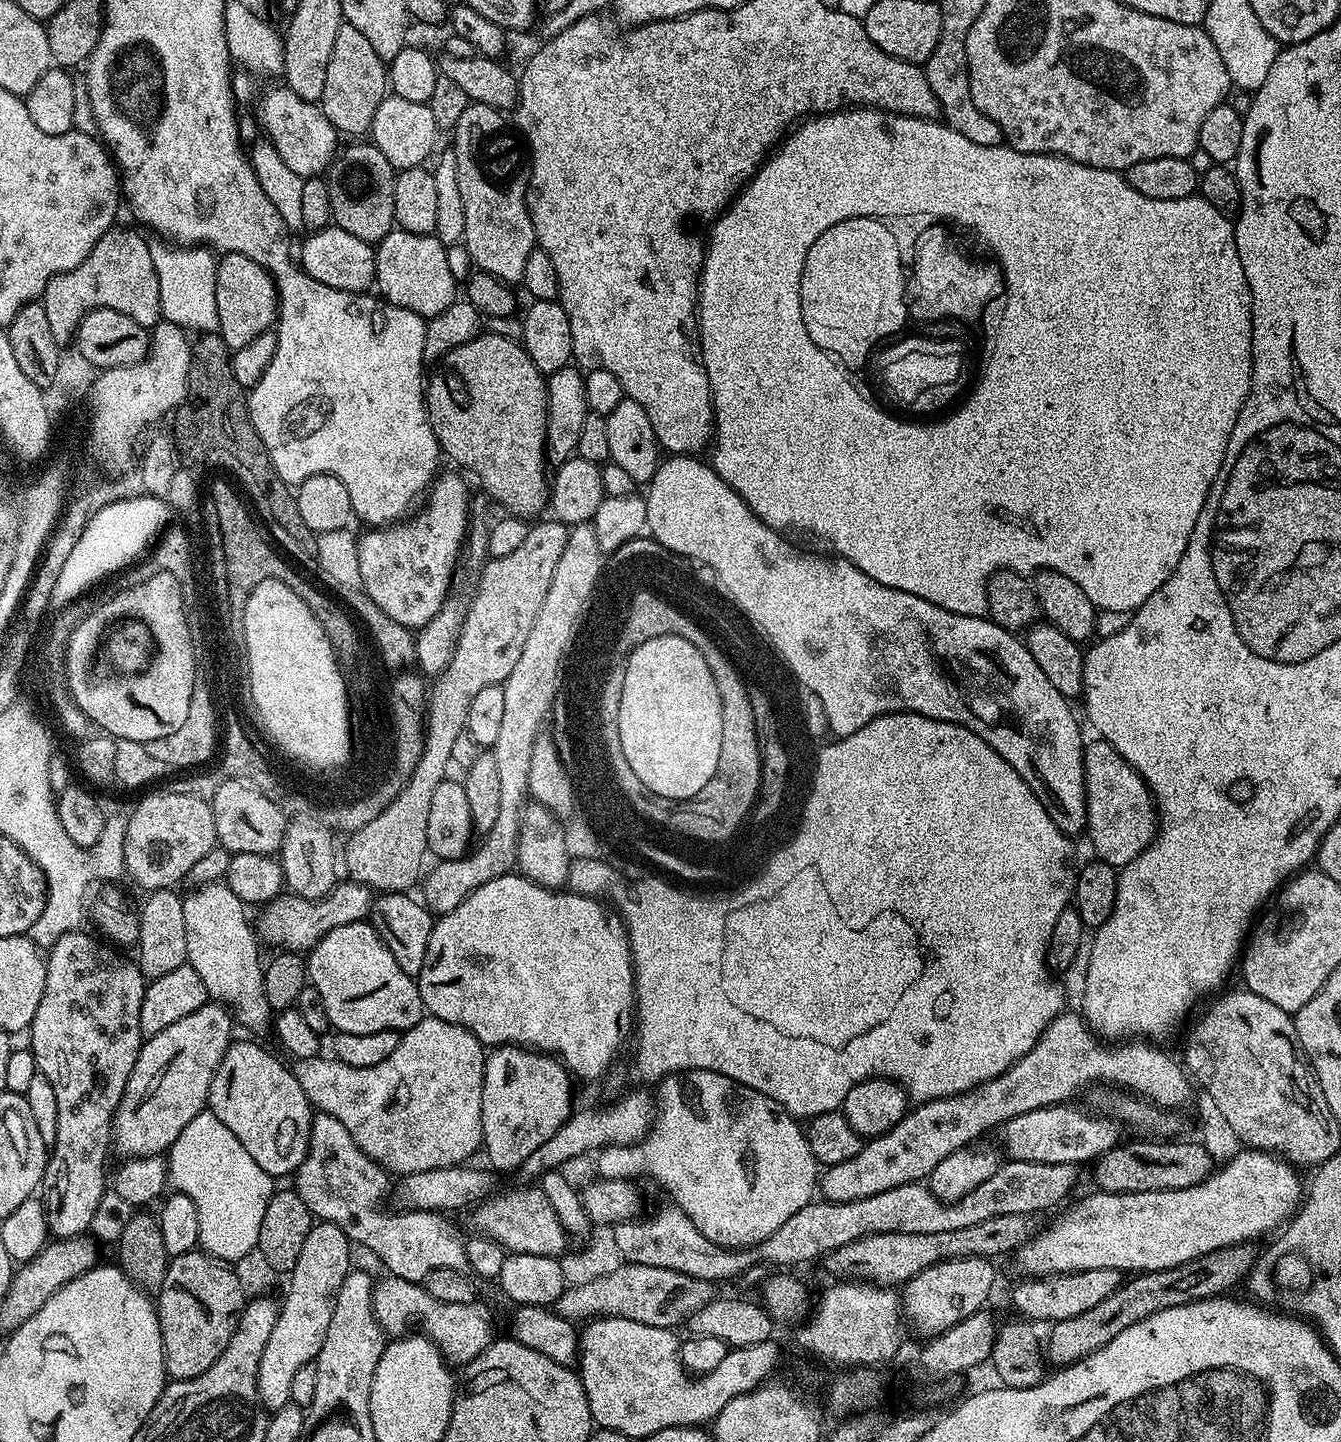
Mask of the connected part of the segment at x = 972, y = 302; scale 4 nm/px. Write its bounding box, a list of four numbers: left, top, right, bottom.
[918,228,1004,322]

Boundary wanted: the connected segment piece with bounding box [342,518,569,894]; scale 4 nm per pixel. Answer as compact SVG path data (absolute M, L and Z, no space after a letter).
M548 518L548 520L541 519L541 524L533 523L529 527L526 539L523 540L522 546L518 546L518 550L512 551L510 554L505 554L502 558L491 558L483 565L479 571L480 581L476 584L476 593L471 593L468 601L468 612L464 615L464 621L460 627L460 636L456 640L456 645L452 651L450 662L444 667L444 671L435 677L436 685L431 685L430 697L427 699L426 706L426 731L424 734L425 748L418 768L414 770L413 777L410 782L405 786L398 798L391 803L390 808L385 810L378 818L374 818L373 822L366 825L363 830L353 831L348 840L348 845L343 845L342 848L342 864L348 867L348 872L353 881L357 884L367 886L369 889L375 890L377 893L383 894L385 892L408 892L412 887L417 887L418 881L421 879L422 873L425 871L426 863L424 864L424 856L429 855L428 850L428 835L426 834L426 826L430 826L430 802L434 802L434 790L438 790L438 786L449 775L448 763L452 760L452 751L456 748L456 743L459 742L460 736L465 735L466 732L466 714L470 714L470 705L472 699L479 694L480 691L486 690L486 686L494 686L495 684L503 685L504 680L510 674L510 670L514 670L514 665L518 662L518 657L522 655L522 646L526 646L526 637L530 634L530 626L534 626L534 618L538 618L538 610L542 610L542 601L546 599L546 590L550 590L550 578L554 578L554 570L558 566L558 558L562 558L562 550L566 550L566 538L568 537L569 526L561 524L555 518Z

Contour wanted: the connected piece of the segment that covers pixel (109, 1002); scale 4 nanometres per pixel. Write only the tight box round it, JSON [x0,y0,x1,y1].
[30,930,146,1238]

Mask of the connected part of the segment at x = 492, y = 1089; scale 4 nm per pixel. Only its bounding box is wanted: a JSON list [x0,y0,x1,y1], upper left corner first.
[482,1044,574,1173]

